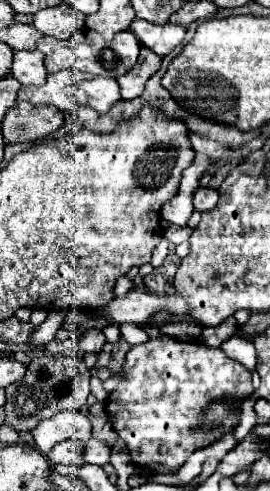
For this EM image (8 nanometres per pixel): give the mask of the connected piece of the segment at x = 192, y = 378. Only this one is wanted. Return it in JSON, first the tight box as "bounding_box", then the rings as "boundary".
{"bounding_box":[105,335,251,473],"boundary":[[[165,335],[161,339],[151,339],[131,347],[123,365],[123,379],[109,395],[105,411],[109,413],[113,431],[119,435],[119,439],[125,441],[133,465],[141,469],[147,467],[149,473],[177,473],[193,451],[219,441],[241,421],[240,417],[233,417],[210,424],[203,417],[207,405],[215,399],[243,399],[251,393],[251,373],[239,361],[229,359],[221,349],[207,347],[199,341],[181,341]]]}

